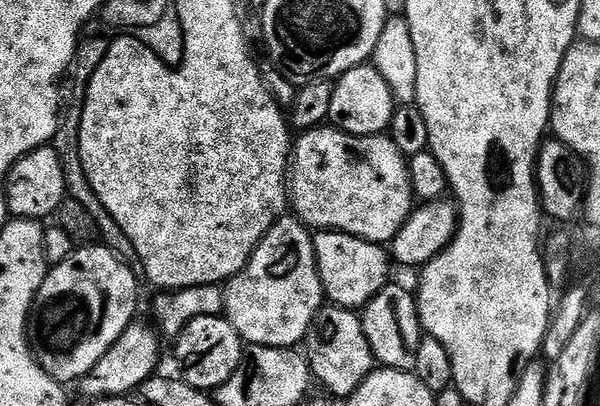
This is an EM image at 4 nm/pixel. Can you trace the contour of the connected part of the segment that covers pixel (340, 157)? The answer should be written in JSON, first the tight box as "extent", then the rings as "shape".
{"extent":[287,125,415,245],"shape":[[[318,125],[310,129],[310,131],[300,132],[300,134],[296,136],[295,142],[292,144],[291,162],[287,168],[287,203],[290,208],[293,206],[292,214],[296,216],[296,218],[300,219],[301,222],[304,223],[305,226],[310,229],[316,229],[317,231],[342,231],[343,234],[351,234],[355,238],[366,239],[367,242],[385,245],[385,244],[388,244],[394,238],[397,231],[400,230],[403,224],[407,221],[409,215],[412,214],[415,208],[415,196],[414,196],[413,190],[410,187],[409,170],[408,170],[406,156],[402,155],[400,149],[397,148],[395,144],[393,144],[388,134],[382,133],[379,135],[349,135],[347,134],[347,132],[341,131],[339,130],[338,127],[334,127],[332,125]]]}

